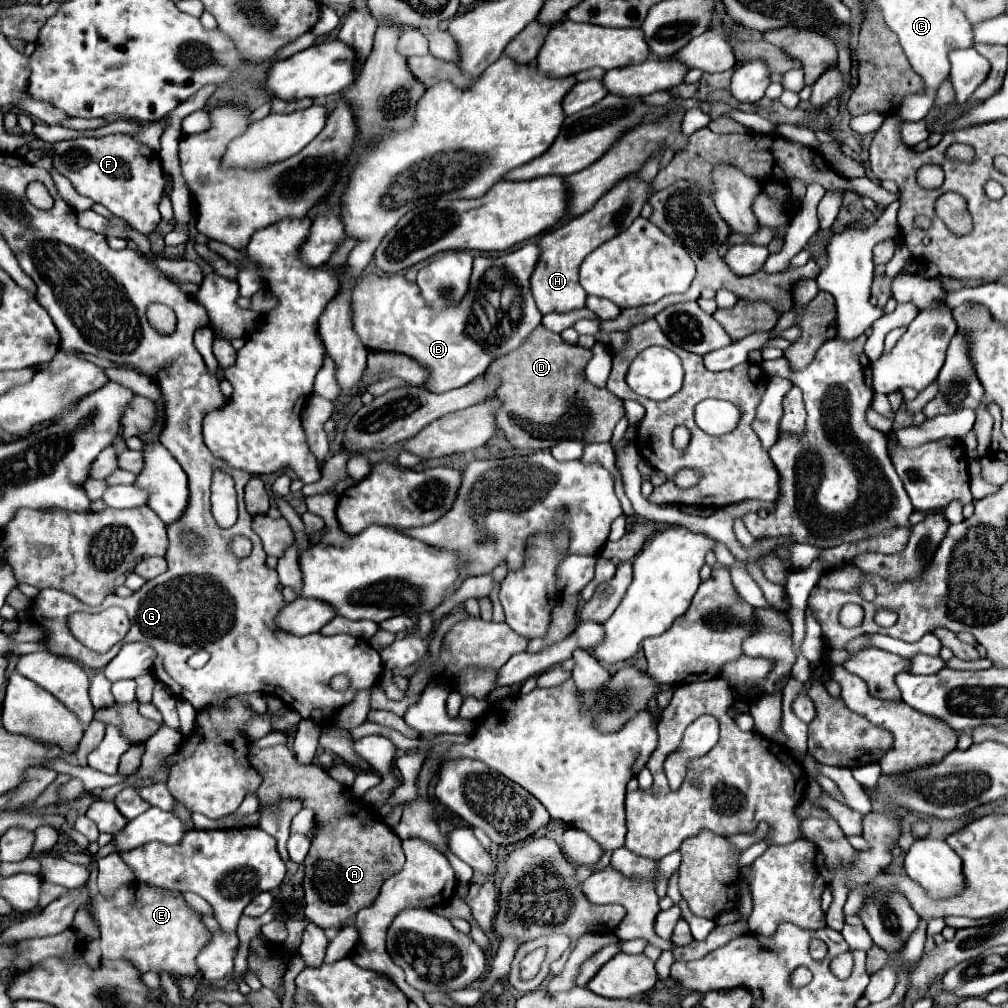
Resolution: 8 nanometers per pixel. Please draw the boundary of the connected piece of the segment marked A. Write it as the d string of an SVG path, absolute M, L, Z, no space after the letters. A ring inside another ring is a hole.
M249 746L251 764L263 774L263 784L257 790L259 804L277 804L285 798L303 802L303 808L315 812L315 824L321 828L321 812L331 812L323 822L321 834L311 842L305 858L305 916L321 928L341 926L349 922L361 908L373 904L379 896L385 878L397 874L405 864L401 840L381 820L369 816L369 810L353 802L347 786L341 786L317 764L301 764L295 754L285 746L257 748ZM345 790L345 792L343 792Z

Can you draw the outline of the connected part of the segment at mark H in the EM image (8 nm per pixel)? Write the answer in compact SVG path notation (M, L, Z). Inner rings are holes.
M635 176L621 180L613 190L609 190L589 212L575 216L565 222L565 226L557 226L549 230L537 244L541 246L541 258L531 276L531 292L537 302L541 314L549 312L567 312L585 306L585 290L579 284L579 266L593 248L601 246L609 238L627 230L633 220L639 216L643 204L649 200L651 184L639 182Z

